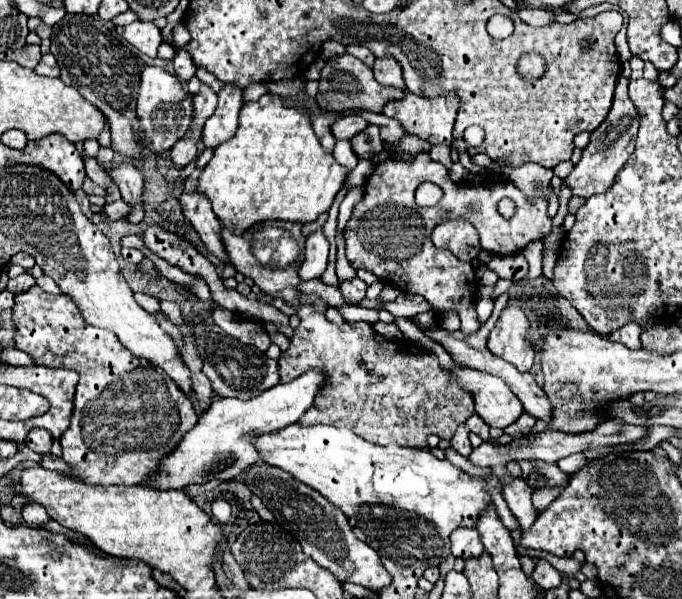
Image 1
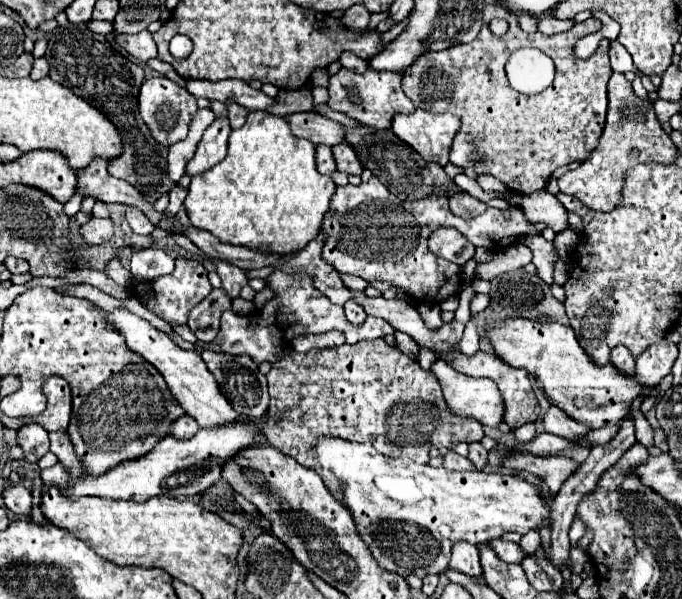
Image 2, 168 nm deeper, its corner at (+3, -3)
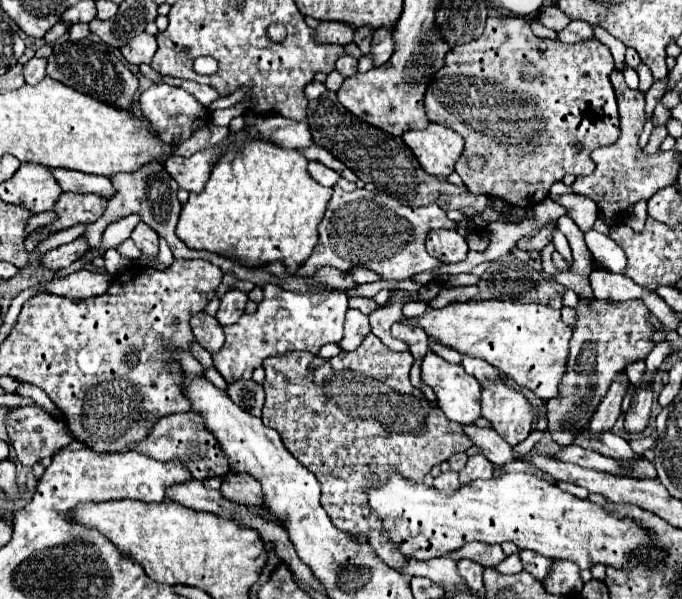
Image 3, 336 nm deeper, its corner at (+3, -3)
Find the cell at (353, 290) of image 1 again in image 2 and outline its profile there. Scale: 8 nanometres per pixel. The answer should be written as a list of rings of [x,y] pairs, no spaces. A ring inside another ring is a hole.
[[[345,302],[343,308],[345,308],[345,316],[347,316],[347,320],[351,324],[363,324],[365,322],[367,314],[365,314],[365,310],[357,302]]]

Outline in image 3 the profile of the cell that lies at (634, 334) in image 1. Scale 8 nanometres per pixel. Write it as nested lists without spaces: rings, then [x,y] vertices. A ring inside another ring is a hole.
[[[621,370],[619,374],[615,374],[615,380],[613,380],[607,396],[599,404],[595,416],[589,424],[591,432],[607,432],[613,428],[613,424],[621,416],[621,402],[627,396],[627,388],[629,388],[629,378],[627,378],[625,370]]]

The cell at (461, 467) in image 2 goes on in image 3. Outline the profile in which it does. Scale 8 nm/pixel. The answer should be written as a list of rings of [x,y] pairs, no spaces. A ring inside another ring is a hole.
[[[453,470],[441,472],[441,474],[435,478],[433,486],[435,486],[437,490],[441,490],[441,492],[449,494],[449,492],[453,492],[453,490],[457,490],[457,488],[459,488],[459,474],[457,474],[457,472],[453,472]]]

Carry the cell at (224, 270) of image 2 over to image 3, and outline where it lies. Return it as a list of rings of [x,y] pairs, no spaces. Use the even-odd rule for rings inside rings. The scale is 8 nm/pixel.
[[[229,288],[223,296],[221,296],[221,308],[217,312],[217,320],[221,326],[227,324],[235,324],[239,320],[239,316],[245,312],[245,304],[247,304],[247,294],[237,290],[237,288]]]

